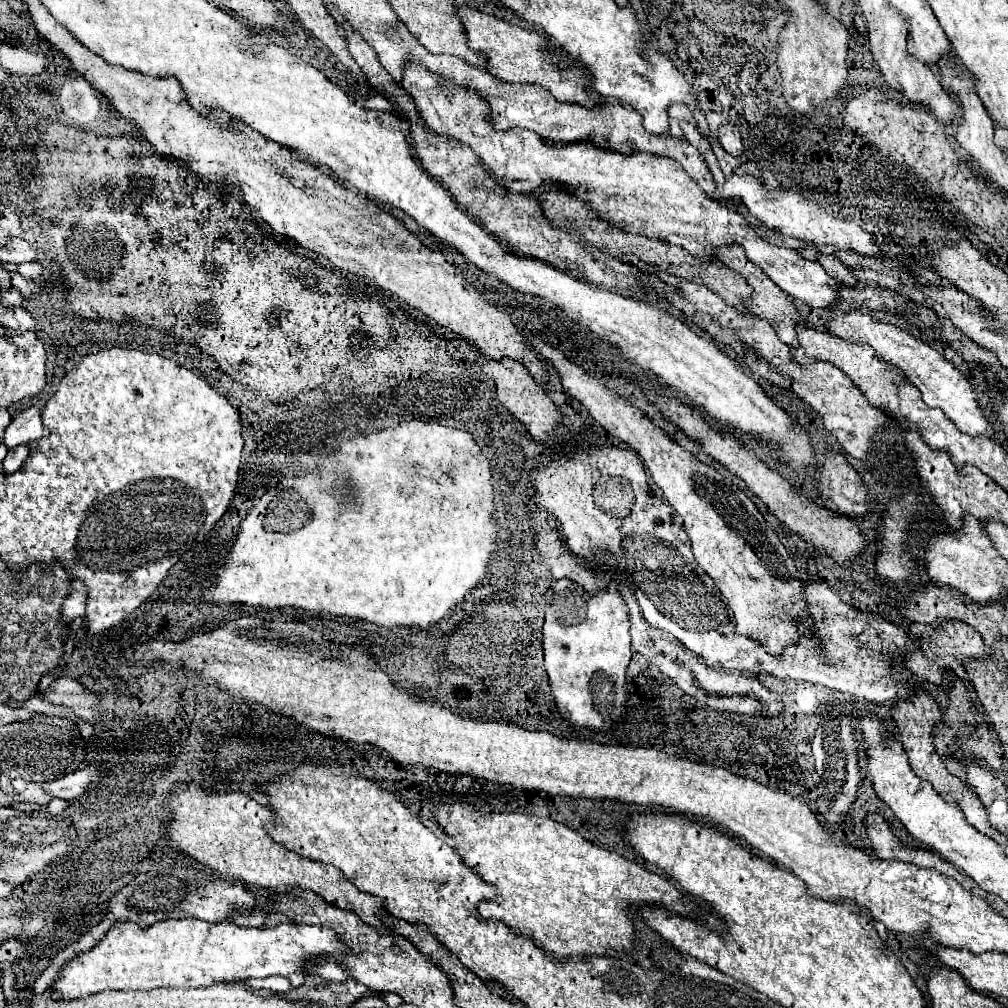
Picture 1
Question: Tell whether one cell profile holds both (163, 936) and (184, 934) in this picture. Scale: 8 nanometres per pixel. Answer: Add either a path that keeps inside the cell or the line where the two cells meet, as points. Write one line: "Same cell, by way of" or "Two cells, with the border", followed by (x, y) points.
Same cell, by way of (174, 936)

